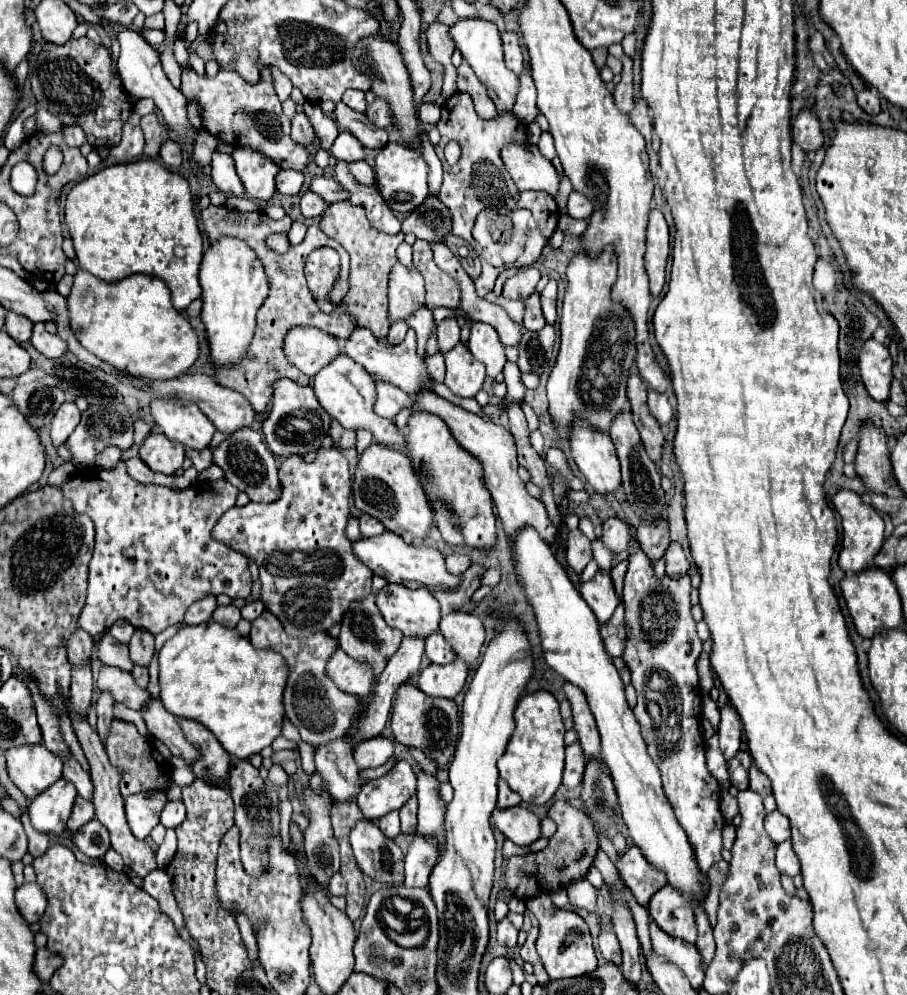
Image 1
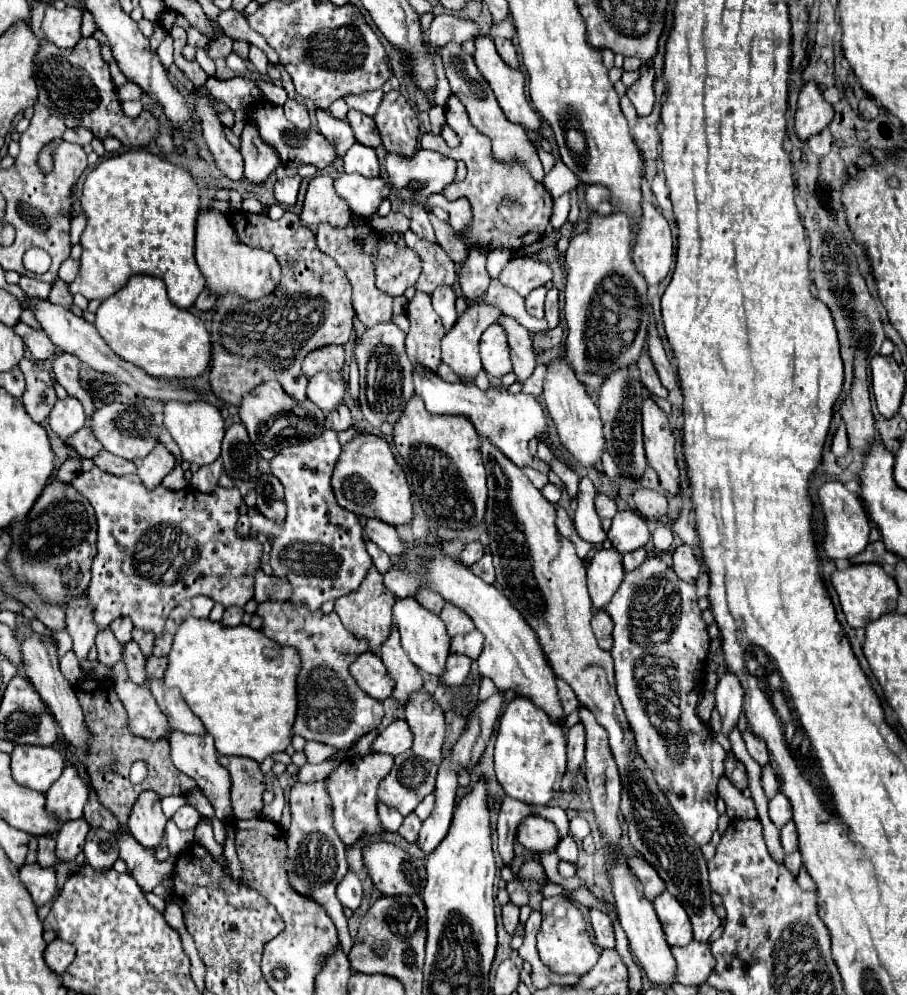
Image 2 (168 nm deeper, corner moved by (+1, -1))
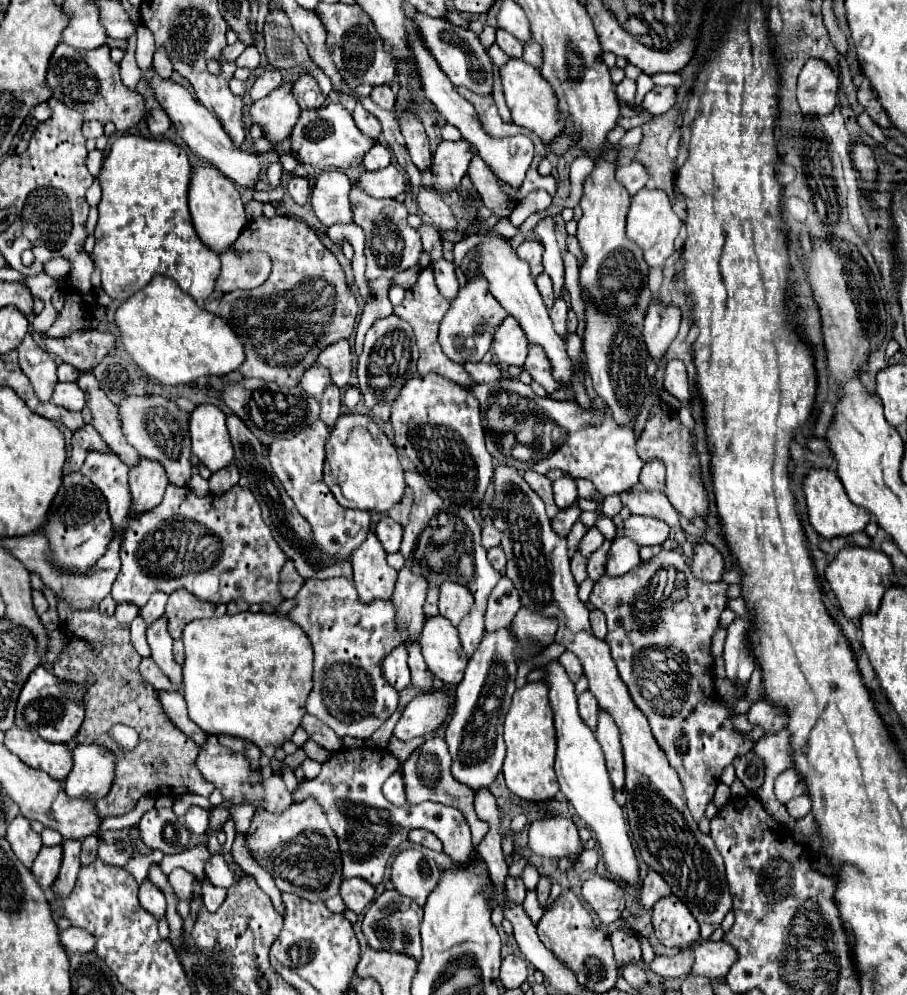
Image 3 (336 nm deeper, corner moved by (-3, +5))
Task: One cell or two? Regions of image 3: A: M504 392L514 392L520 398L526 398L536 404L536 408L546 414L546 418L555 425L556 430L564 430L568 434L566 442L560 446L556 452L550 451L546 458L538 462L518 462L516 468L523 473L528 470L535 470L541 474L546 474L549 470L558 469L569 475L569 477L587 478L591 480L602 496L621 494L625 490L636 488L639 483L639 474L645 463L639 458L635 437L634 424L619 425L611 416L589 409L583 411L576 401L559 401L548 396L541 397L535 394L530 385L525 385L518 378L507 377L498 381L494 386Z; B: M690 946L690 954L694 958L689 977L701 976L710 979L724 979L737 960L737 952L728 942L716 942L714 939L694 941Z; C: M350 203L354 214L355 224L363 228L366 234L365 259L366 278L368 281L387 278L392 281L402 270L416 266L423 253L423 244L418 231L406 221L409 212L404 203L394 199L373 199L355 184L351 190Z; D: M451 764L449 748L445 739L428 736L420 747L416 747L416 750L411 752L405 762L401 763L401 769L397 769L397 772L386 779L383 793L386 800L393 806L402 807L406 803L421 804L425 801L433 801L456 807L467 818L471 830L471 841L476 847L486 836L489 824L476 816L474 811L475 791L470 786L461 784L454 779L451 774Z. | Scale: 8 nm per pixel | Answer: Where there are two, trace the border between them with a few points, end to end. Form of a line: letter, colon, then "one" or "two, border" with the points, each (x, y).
A: one
B: one
C: one
D: two, border (400, 769), (404, 797), (407, 802)

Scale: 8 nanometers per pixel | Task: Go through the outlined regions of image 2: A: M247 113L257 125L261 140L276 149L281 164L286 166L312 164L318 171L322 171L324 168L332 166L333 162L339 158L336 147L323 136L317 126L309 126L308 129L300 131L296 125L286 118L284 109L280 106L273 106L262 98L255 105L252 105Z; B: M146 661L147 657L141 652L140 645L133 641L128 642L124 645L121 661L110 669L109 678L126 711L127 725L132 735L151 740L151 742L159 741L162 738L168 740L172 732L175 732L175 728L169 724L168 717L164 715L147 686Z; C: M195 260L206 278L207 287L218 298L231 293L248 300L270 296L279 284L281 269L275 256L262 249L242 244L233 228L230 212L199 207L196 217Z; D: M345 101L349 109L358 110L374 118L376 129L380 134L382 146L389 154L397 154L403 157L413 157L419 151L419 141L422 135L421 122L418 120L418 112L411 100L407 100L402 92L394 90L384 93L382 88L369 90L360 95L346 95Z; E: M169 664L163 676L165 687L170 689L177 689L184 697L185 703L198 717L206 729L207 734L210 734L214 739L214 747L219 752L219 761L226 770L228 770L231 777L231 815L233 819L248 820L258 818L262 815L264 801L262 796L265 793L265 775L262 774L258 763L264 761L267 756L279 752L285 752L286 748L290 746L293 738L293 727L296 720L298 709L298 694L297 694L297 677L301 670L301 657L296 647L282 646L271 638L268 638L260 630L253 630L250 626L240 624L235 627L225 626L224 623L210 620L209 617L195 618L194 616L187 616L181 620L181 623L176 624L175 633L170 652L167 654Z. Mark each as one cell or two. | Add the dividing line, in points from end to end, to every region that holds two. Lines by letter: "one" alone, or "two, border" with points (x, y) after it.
A: one
B: two, border (121, 661), (128, 677), (134, 683), (146, 685)
C: one
D: two, border (385, 94), (380, 100), (373, 117)
E: two, border (220, 756), (222, 754), (244, 755), (258, 762)

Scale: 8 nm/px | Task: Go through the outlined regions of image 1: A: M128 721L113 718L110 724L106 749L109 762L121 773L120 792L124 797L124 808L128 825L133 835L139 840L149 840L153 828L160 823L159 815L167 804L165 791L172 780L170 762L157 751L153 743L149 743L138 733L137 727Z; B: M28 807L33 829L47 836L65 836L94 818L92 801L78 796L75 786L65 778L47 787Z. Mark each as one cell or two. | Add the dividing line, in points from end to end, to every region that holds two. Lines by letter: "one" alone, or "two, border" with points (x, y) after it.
A: two, border (164, 792), (159, 789), (142, 790), (140, 792), (132, 792), (124, 798)
B: two, border (78, 796), (74, 800), (66, 820), (65, 829), (67, 832)

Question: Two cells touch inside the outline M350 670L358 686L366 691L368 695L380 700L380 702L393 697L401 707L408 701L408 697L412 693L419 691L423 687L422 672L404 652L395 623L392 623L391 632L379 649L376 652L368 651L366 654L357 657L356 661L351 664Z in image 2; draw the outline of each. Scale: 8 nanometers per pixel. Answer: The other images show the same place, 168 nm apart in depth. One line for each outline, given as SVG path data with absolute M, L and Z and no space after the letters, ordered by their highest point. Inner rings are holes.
M392 623L388 638L380 645L376 653L384 663L388 674L395 680L393 698L403 707L412 693L422 689L423 676L404 652L395 623Z
M368 651L357 657L356 661L351 664L350 670L358 686L368 695L380 702L393 697L395 680L388 674L384 663L376 652Z

